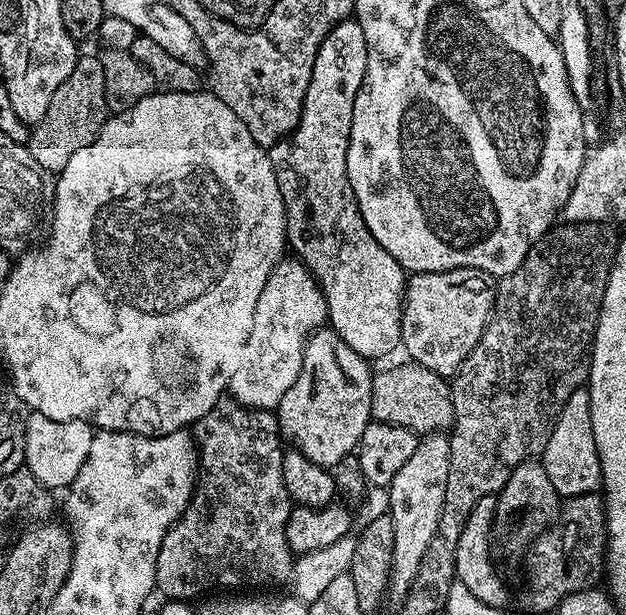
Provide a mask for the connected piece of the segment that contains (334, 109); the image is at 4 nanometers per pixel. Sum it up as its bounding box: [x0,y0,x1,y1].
[269,18,409,362]

